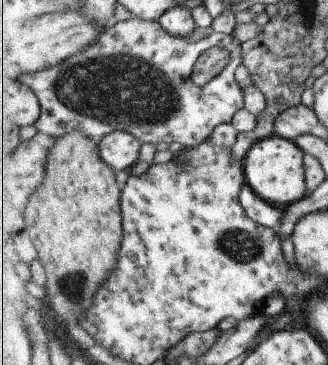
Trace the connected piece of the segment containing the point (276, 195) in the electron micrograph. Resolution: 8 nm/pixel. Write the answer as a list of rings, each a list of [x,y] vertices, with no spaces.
[[[274,135],[258,141],[244,161],[246,183],[267,203],[287,208],[305,199],[308,190],[304,151],[295,143]]]

